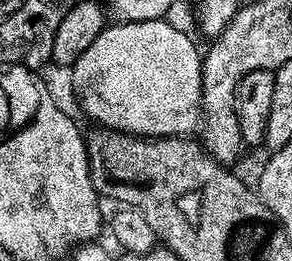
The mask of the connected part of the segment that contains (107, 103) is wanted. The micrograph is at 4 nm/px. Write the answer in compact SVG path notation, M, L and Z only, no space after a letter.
M164 18L112 23L104 27L103 32L93 38L93 46L89 46L89 50L85 50L85 54L70 65L71 84L79 95L84 114L91 122L138 137L190 137L191 131L200 127L203 114L201 48L169 21Z

